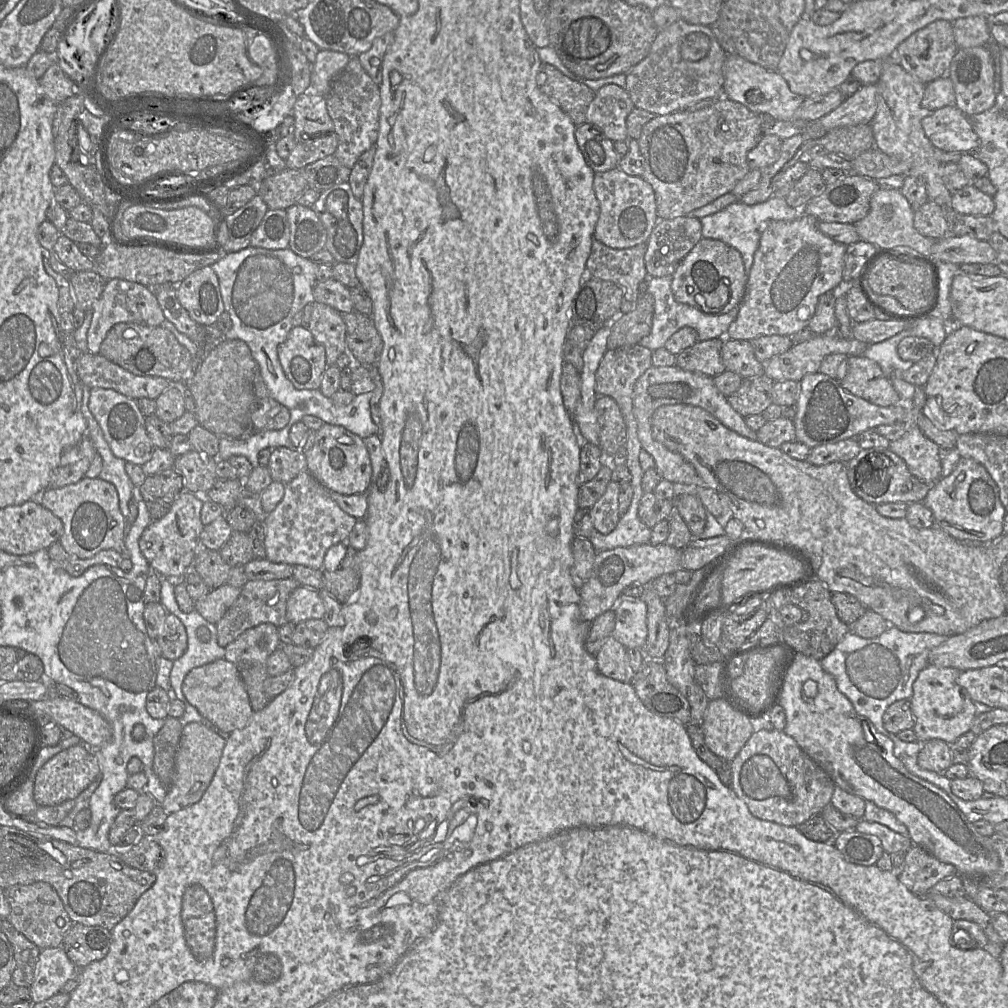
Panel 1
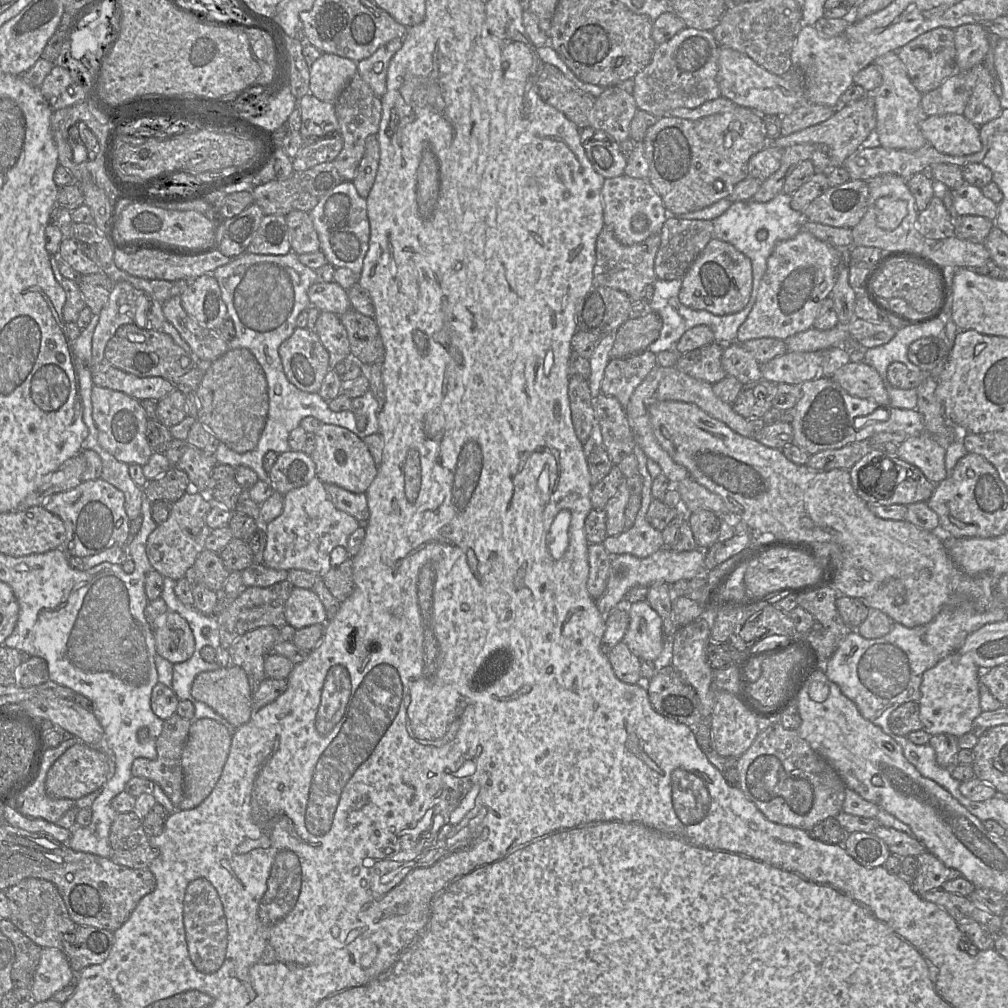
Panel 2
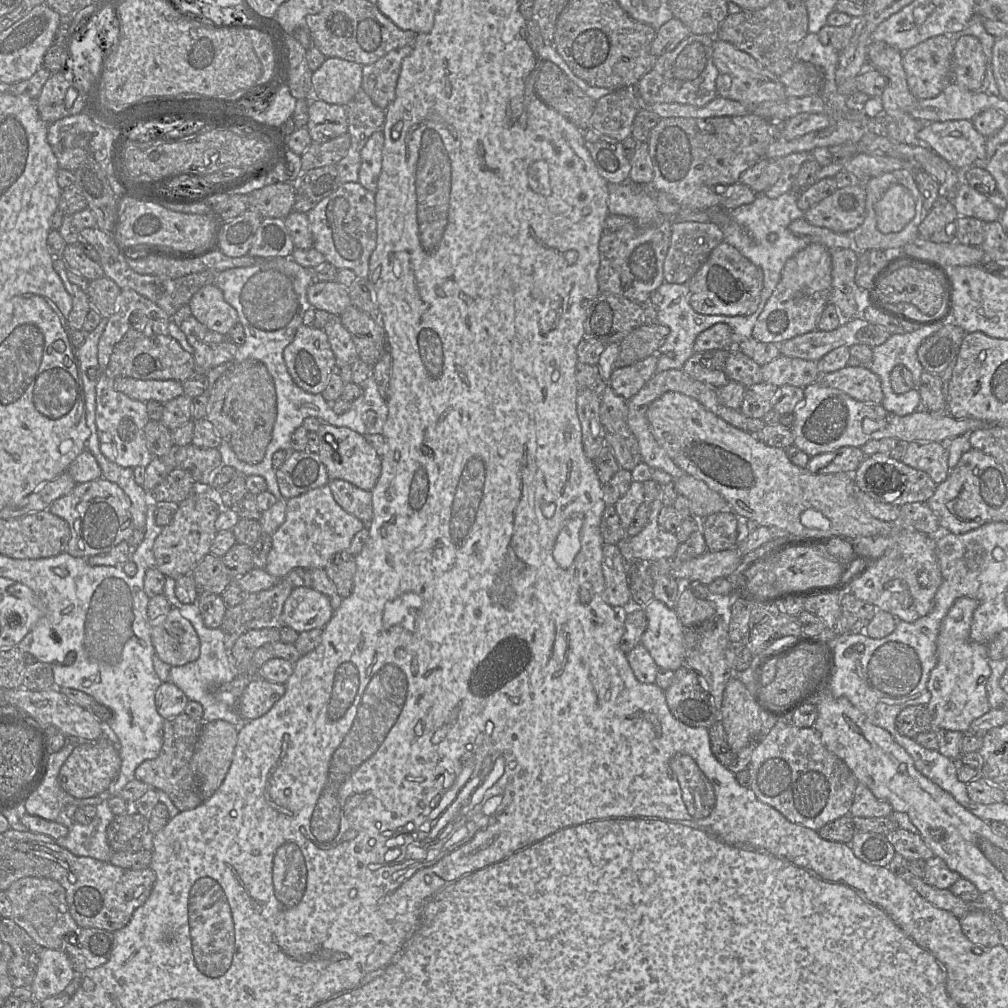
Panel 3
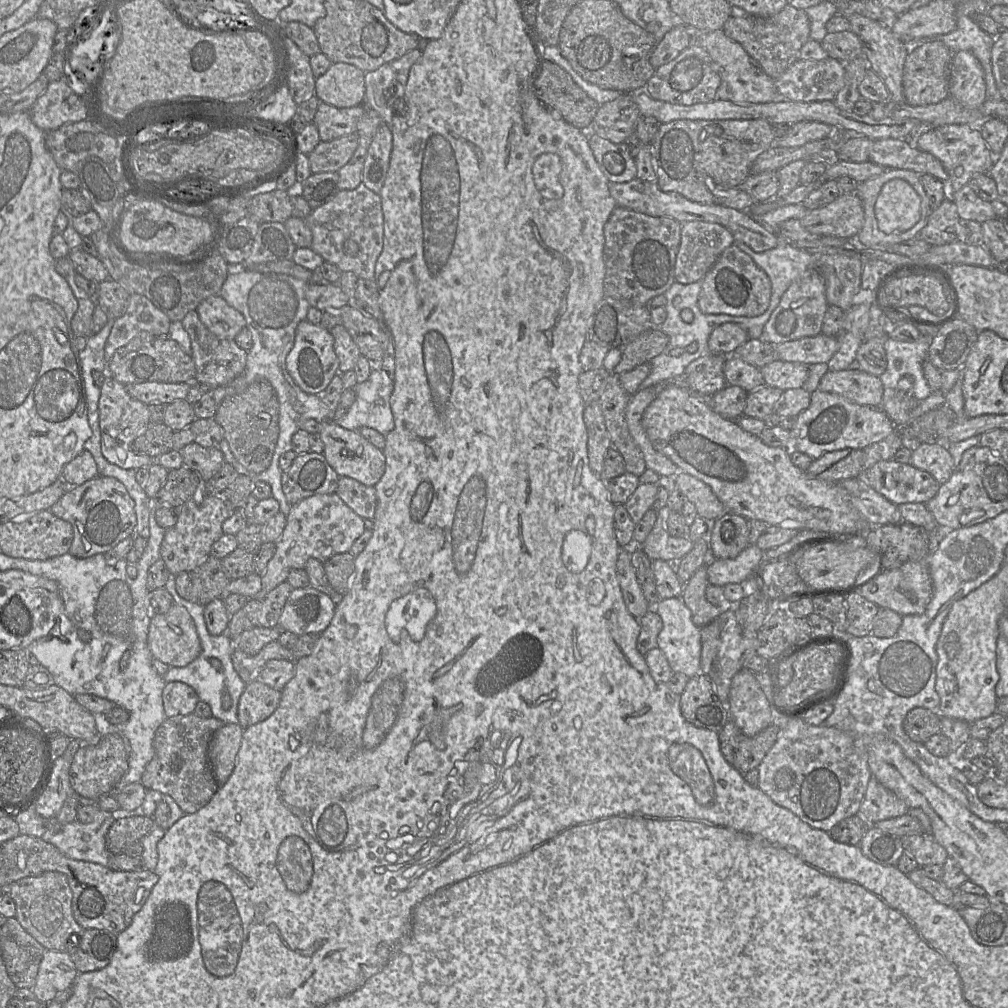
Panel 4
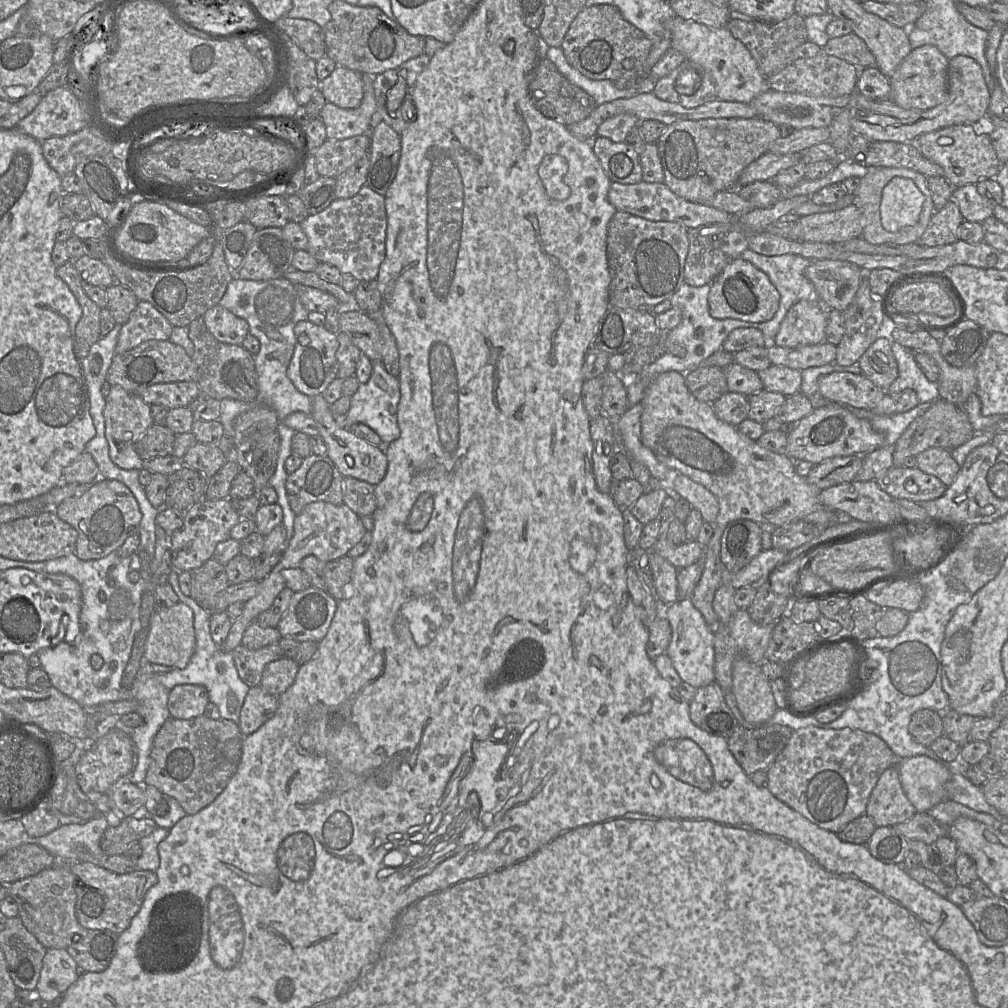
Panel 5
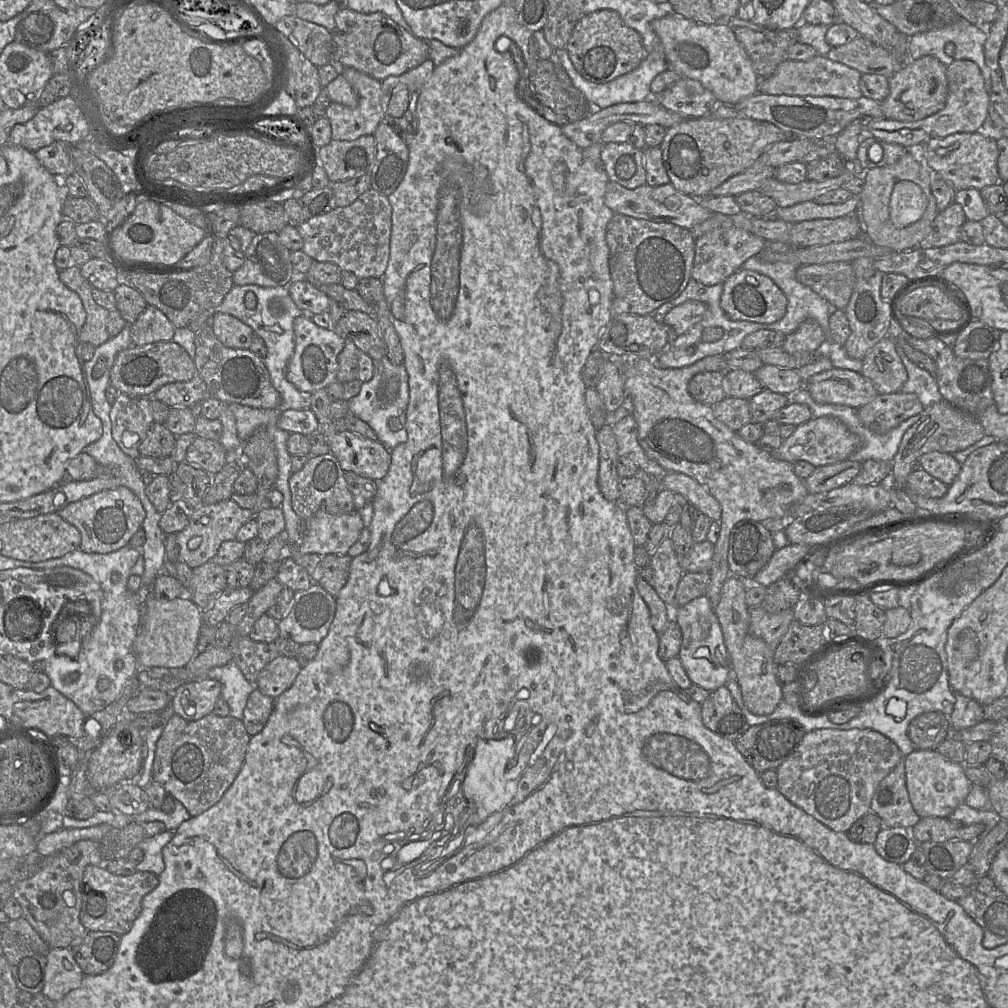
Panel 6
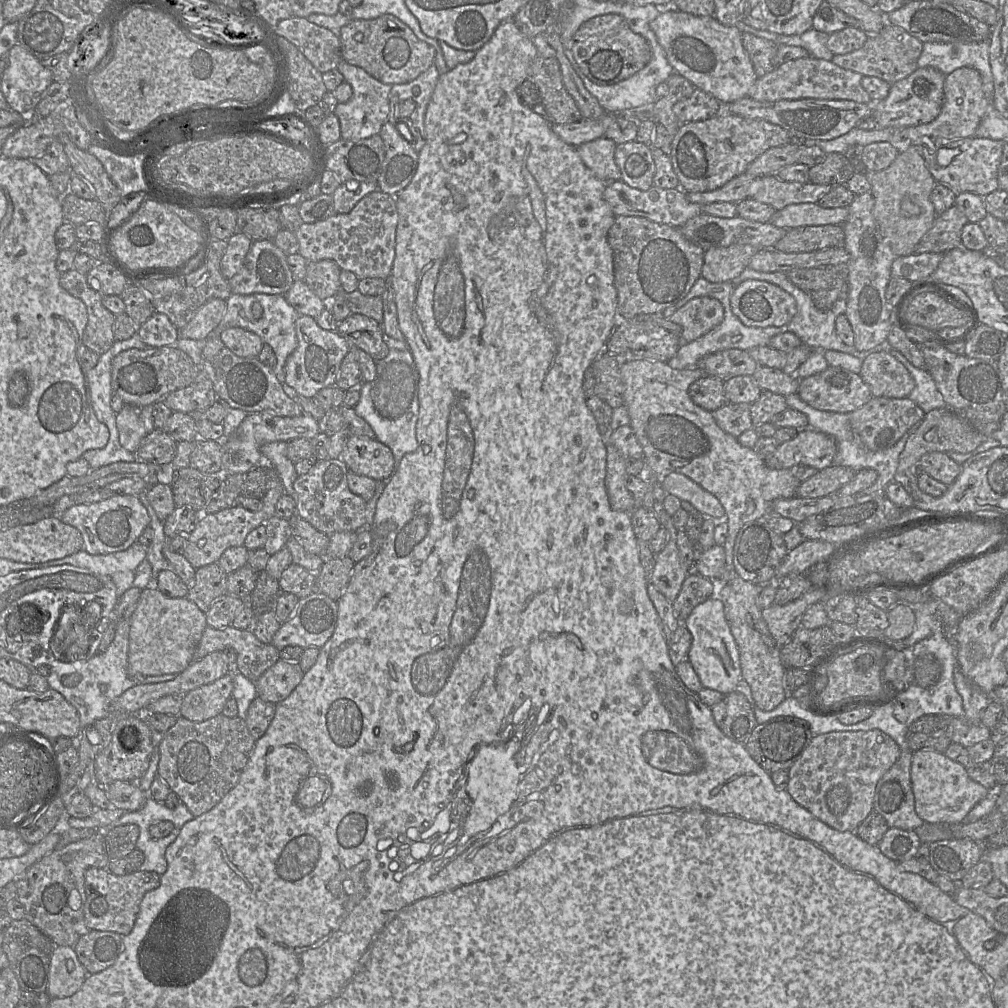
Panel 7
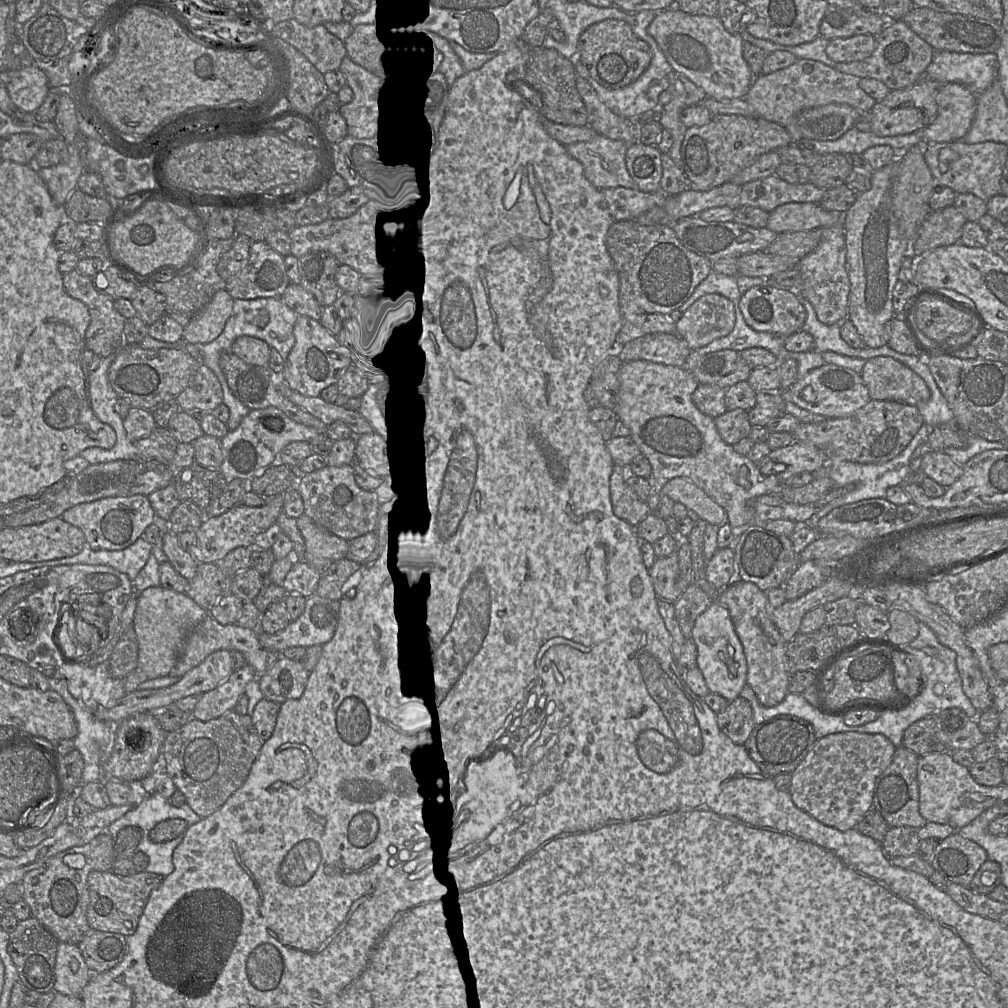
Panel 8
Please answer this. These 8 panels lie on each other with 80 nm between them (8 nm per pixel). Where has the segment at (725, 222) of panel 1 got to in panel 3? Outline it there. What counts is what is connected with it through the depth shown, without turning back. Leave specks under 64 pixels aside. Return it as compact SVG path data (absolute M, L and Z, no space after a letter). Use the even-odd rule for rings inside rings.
M788 192L775 199L758 194L754 202L730 211L732 222L720 227L723 231L724 241L735 247L763 272L763 288L757 311L762 312L772 295L780 281L786 261L808 245L807 241L795 236L788 228L794 220L804 219L804 212L797 205L798 194ZM771 233L777 235L777 239L773 243L767 240L767 236Z

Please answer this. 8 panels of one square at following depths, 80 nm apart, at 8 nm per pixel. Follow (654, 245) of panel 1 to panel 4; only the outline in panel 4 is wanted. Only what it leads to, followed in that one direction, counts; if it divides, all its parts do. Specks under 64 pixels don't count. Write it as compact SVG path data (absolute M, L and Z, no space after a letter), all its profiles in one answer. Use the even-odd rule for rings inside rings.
M703 221L681 224L675 280L681 284L700 282L720 255L736 240L728 229L719 224Z

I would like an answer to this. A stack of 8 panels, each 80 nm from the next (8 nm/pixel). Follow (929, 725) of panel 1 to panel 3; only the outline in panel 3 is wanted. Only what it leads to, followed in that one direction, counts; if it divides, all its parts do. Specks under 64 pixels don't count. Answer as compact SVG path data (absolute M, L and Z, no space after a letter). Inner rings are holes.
M970 597L957 599L943 619L937 641L937 663L931 670L927 689L931 699L926 705L933 729L946 729L967 733L970 724L991 707L986 684L991 675L987 644L970 638L972 618L978 601Z

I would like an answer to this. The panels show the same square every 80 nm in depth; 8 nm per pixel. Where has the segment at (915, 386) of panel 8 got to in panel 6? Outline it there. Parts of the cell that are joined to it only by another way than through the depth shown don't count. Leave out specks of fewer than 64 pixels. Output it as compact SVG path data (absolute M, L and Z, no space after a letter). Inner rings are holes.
M885 337L865 355L862 375L872 382L881 395L901 391L908 375L896 352L895 340Z

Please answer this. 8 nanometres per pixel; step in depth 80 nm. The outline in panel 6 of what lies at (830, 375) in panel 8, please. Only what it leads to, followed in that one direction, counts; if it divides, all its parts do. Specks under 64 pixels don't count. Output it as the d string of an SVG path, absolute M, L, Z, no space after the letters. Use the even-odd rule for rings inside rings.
M835 367L812 376L805 382L805 388L819 404L845 405L855 409L879 395L862 373Z

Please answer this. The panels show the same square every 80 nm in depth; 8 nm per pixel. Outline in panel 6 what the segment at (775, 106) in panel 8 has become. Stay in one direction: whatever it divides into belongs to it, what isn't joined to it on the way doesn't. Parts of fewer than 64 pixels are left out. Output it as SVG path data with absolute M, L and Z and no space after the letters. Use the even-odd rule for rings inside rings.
M816 55L807 61L784 60L768 78L760 79L759 91L770 95L818 96L858 99L863 96L860 87L861 73L825 56Z

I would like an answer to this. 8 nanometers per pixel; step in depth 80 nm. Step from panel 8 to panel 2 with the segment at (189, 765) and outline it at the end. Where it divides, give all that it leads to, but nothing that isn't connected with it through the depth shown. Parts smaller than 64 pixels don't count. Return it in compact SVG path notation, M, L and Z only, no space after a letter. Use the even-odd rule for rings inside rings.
M177 714L166 719L163 724L162 732L157 738L156 759L151 760L144 757L138 757L133 761L131 768L133 776L144 777L157 783L175 807L177 807L184 798L184 775L181 759L188 738L190 725L190 720L182 718Z

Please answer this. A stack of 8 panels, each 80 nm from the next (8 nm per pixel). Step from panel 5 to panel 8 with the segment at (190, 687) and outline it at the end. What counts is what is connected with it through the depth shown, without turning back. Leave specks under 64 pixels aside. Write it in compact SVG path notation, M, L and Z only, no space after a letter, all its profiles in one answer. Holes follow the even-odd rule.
M245 664L239 670L234 671L219 686L203 693L191 712L191 717L208 721L233 711L237 700L245 693L246 685L256 678L254 669Z

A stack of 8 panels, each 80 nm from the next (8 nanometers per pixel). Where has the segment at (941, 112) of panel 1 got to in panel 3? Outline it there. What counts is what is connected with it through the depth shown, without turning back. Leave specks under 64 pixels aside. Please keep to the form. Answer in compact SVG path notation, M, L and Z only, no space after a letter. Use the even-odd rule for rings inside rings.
M948 120L923 124L917 132L917 139L959 172L963 172L971 166L983 166L985 168L985 164L981 163L987 163L988 161L986 137L975 129L970 120Z

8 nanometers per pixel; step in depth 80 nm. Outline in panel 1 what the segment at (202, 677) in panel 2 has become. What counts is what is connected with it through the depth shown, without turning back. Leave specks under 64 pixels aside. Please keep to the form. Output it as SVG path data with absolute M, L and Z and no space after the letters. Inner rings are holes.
M226 659L193 668L186 675L182 691L187 701L218 729L231 733L244 728L253 716L248 693L237 667Z

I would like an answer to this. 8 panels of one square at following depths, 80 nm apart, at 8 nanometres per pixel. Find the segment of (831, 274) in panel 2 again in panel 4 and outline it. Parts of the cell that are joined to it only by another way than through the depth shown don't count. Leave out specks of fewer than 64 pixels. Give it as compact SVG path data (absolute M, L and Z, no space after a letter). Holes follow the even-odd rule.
M816 268L808 269L782 295L779 305L765 324L762 340L772 345L778 345L816 336L822 333L822 325L828 307L823 277Z

